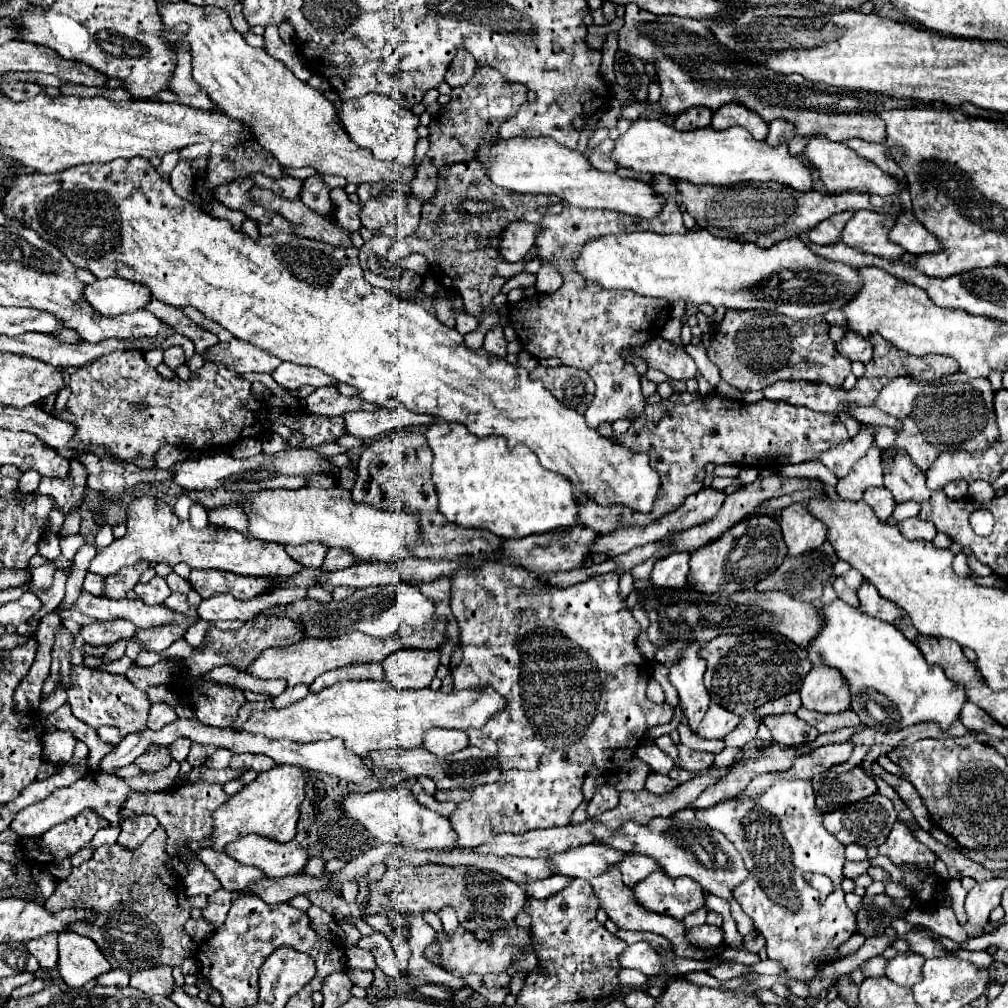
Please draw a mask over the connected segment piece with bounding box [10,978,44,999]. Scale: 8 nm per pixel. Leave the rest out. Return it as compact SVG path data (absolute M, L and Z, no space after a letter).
M37 978L30 983L27 983L23 986L16 988L12 992L10 998L13 997L14 999L19 999L19 998L33 995L43 990L43 986L44 986L43 980Z

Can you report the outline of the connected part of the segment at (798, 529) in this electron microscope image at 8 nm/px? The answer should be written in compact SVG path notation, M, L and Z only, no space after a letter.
M798 502L784 508L780 516L780 526L790 556L818 548L828 534L824 522L816 520L816 516L808 512L808 502Z

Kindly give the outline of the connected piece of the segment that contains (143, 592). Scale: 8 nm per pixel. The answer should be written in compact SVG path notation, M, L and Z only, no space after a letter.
M154 576L148 584L136 584L134 592L146 604L162 604L170 596L170 588L168 588L166 580L160 576Z

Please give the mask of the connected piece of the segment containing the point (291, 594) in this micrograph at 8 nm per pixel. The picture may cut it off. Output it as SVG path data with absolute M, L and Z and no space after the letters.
M274 588L262 596L256 596L252 600L236 600L230 594L216 594L212 598L202 600L198 606L198 616L208 622L218 620L252 620L254 612L262 612L274 604L284 604L290 600L298 600L300 596L306 596L306 588Z

